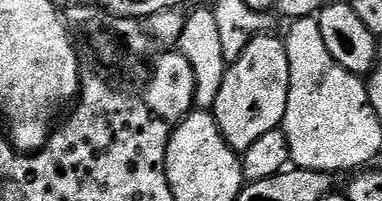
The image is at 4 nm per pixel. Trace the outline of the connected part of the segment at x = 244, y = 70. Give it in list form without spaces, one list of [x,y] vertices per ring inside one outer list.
[[[275,33],[255,35],[235,63],[224,70],[221,89],[215,98],[213,114],[225,141],[236,153],[242,153],[265,133],[280,130],[287,112],[291,70],[287,45]]]

